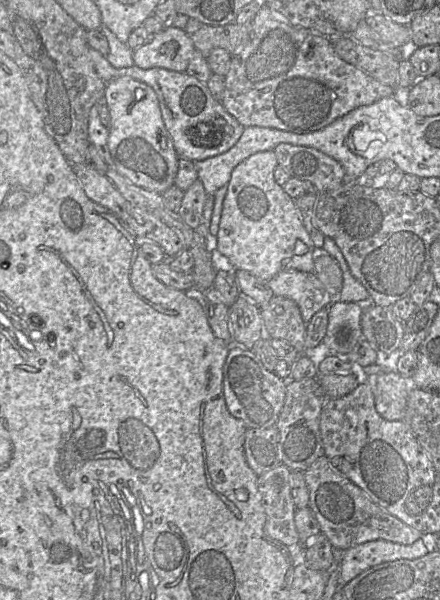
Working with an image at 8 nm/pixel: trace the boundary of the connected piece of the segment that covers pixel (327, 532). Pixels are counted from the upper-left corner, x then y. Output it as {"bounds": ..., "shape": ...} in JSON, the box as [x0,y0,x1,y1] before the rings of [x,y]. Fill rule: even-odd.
{"bounds":[303,454,422,550],"shape":[[[324,454],[303,473],[309,489],[309,508],[319,523],[321,533],[328,538],[333,548],[347,550],[355,545],[377,539],[410,545],[421,537],[422,534],[419,531],[406,525],[373,502],[361,488],[338,471]]]}

